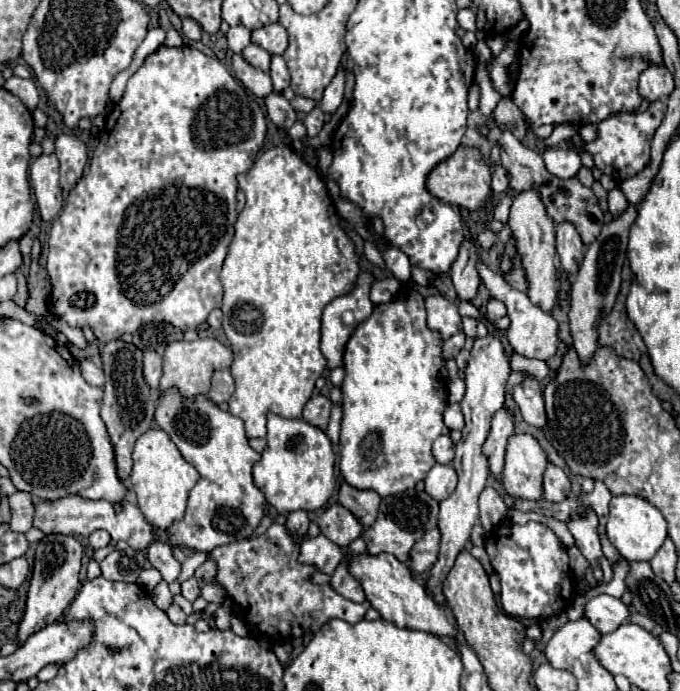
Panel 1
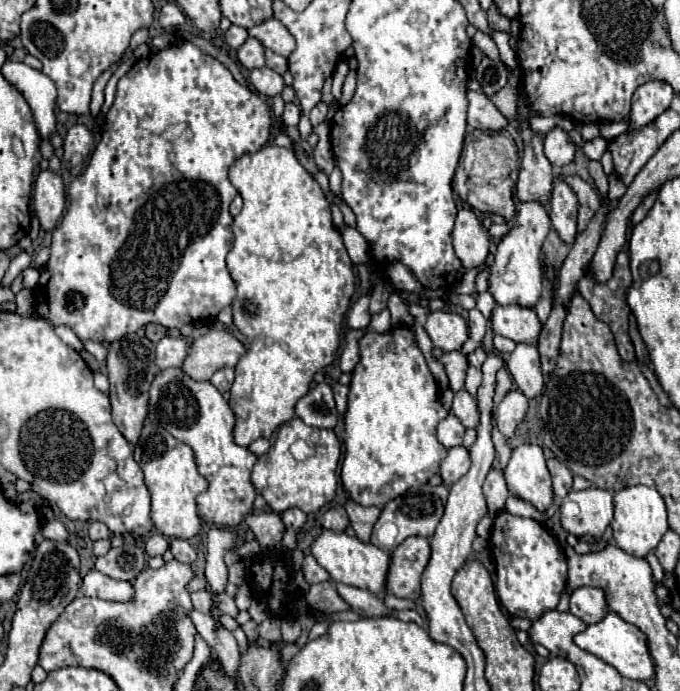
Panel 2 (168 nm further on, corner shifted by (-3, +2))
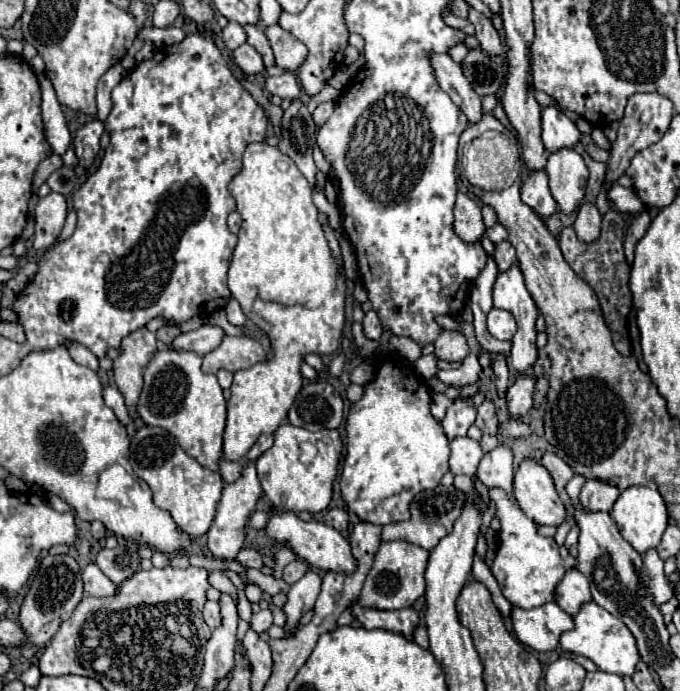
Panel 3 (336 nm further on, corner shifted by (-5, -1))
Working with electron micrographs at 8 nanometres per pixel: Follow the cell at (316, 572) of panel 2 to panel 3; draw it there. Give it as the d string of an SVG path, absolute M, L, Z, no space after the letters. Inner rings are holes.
M310 570L308 574L304 574L292 588L290 592L286 594L288 600L286 604L282 606L282 612L286 616L286 624L284 624L284 630L286 630L286 636L292 636L292 628L300 626L300 618L314 608L314 602L320 594L320 586L322 586L322 578L318 572Z

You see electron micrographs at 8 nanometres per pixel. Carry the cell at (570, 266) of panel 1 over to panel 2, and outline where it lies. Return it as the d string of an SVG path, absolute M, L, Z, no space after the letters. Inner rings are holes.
M554 179L554 189L550 197L550 221L552 227L556 229L558 237L566 243L572 245L576 241L578 229L576 229L576 195L574 191L560 179Z

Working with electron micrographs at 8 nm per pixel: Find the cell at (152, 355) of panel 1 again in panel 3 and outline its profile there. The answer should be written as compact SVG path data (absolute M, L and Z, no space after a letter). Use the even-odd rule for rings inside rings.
M202 324L198 330L180 334L172 346L174 348L192 348L194 352L200 352L202 356L208 354L210 350L214 350L222 338L226 336L226 332L220 326L212 326L212 324Z

